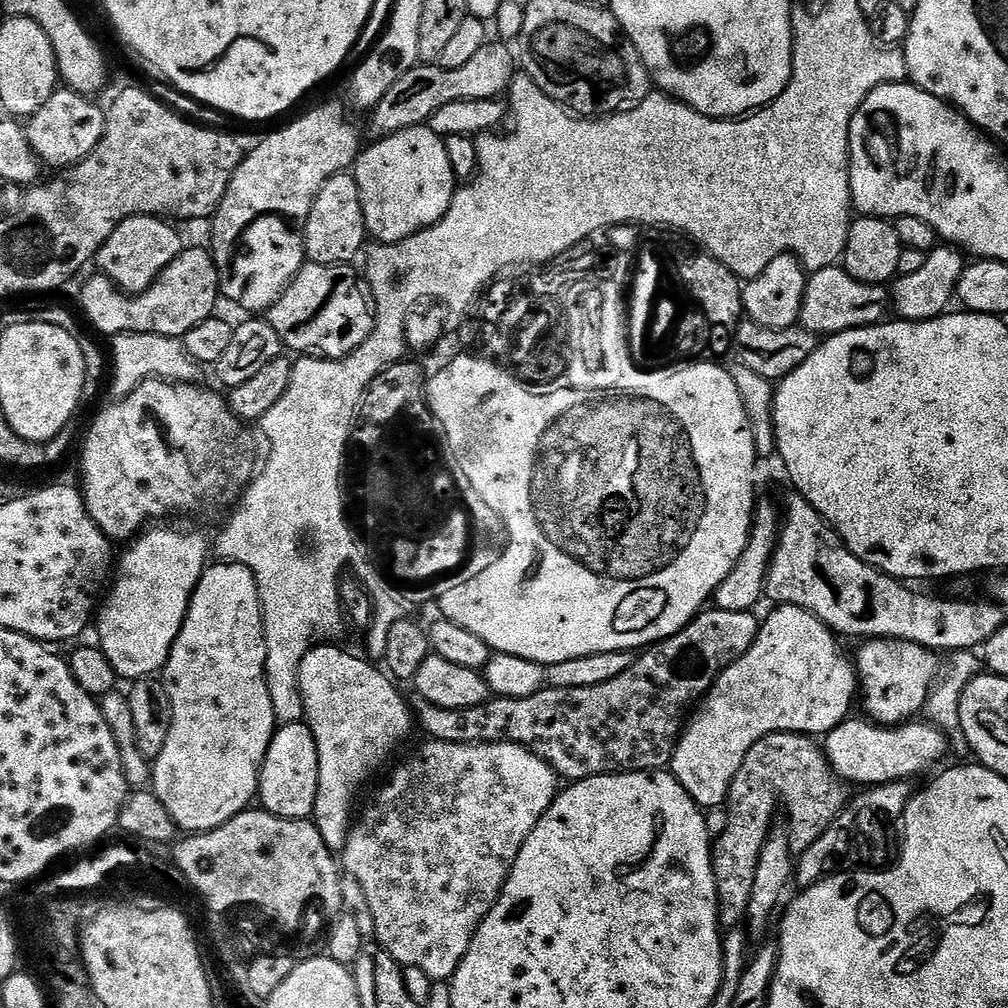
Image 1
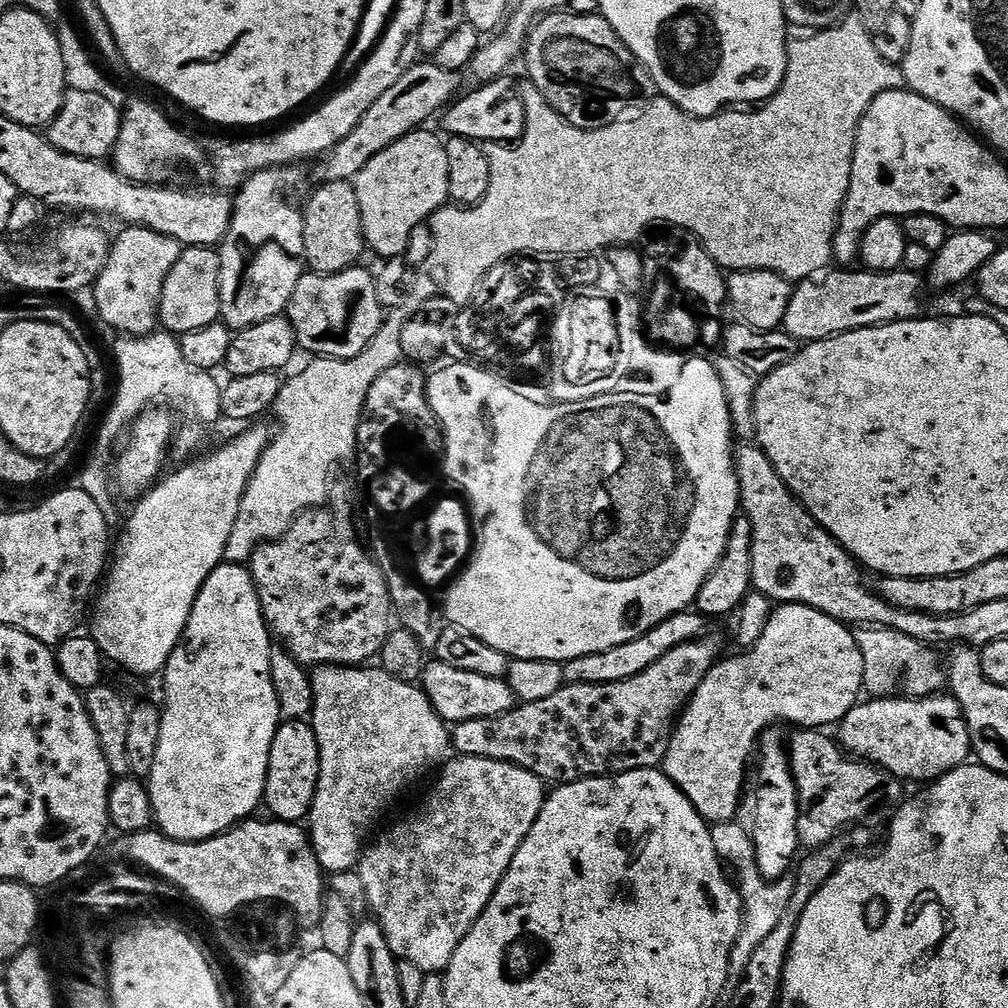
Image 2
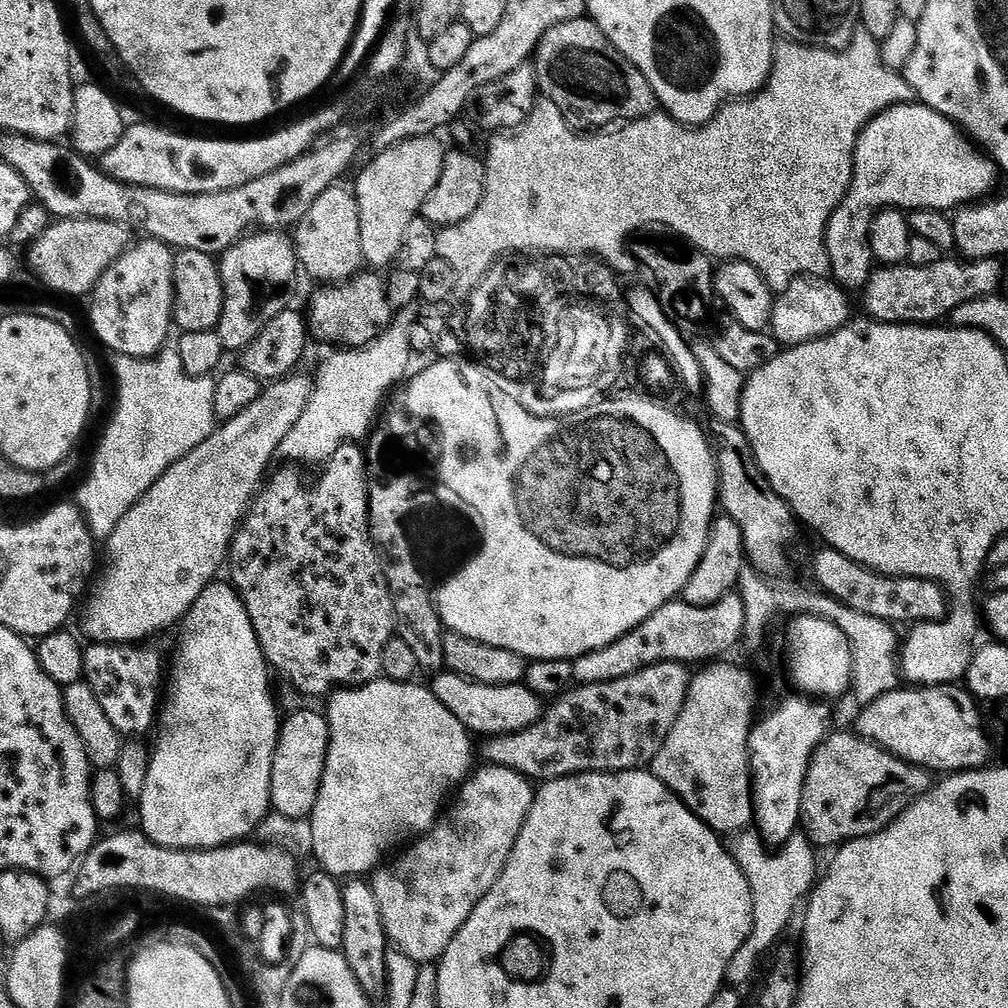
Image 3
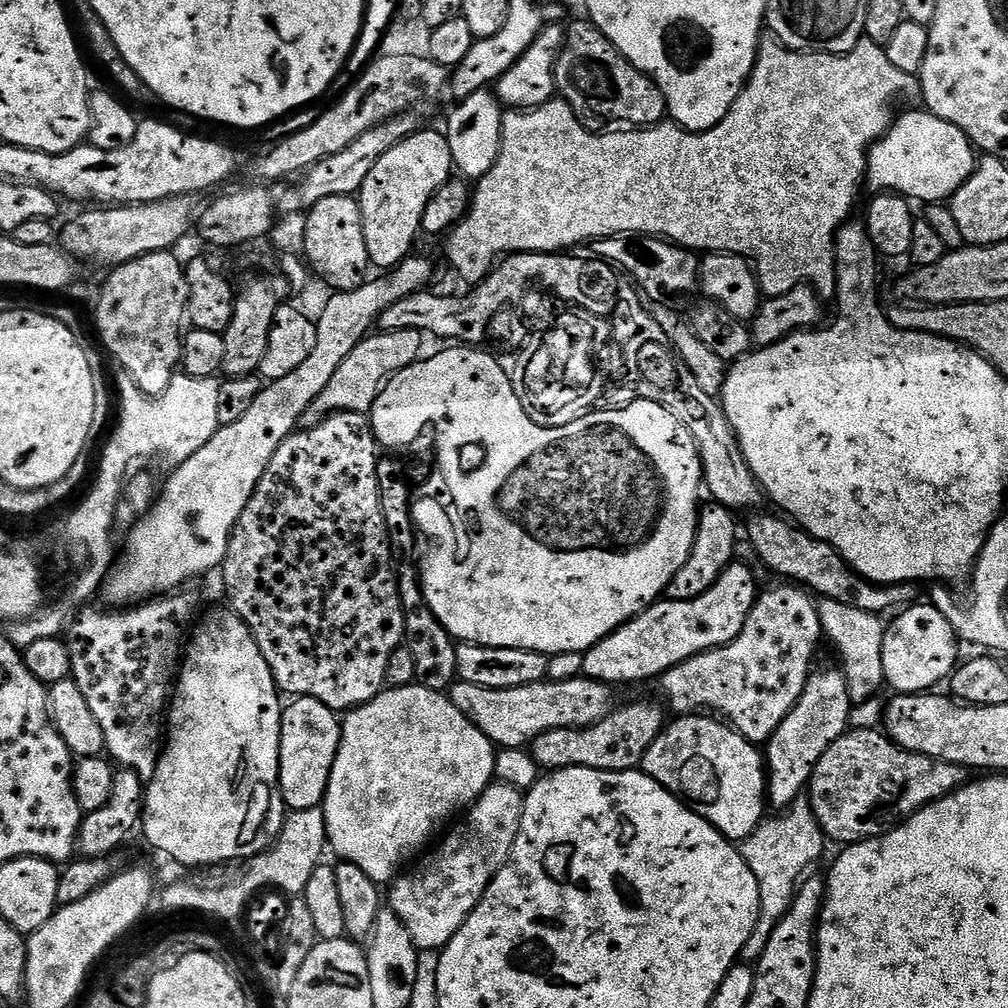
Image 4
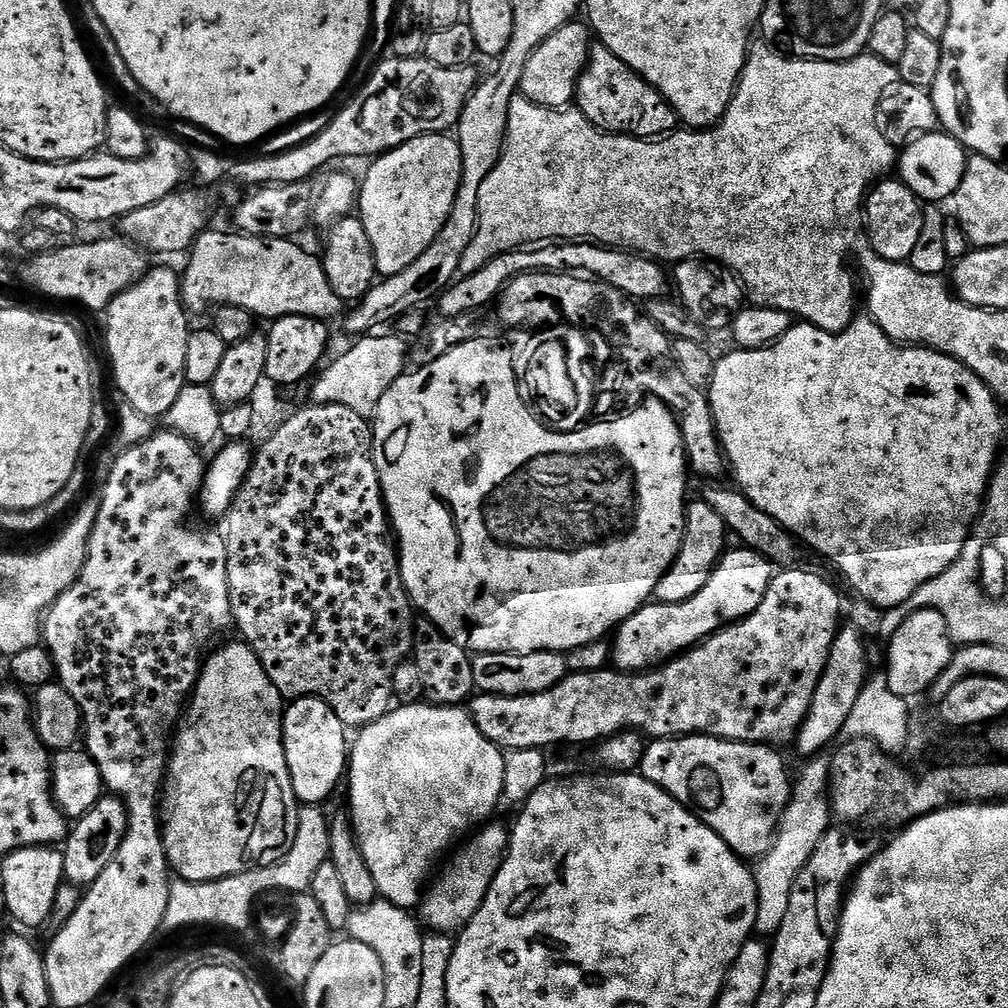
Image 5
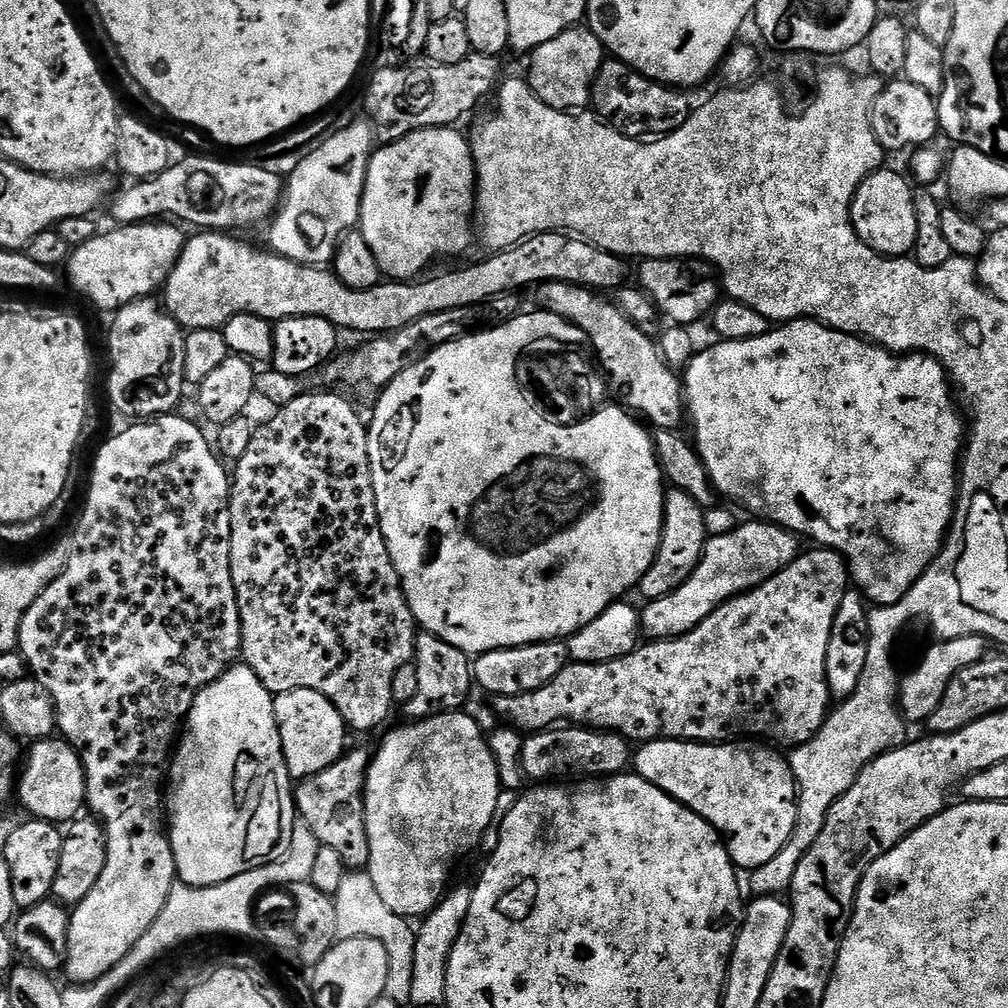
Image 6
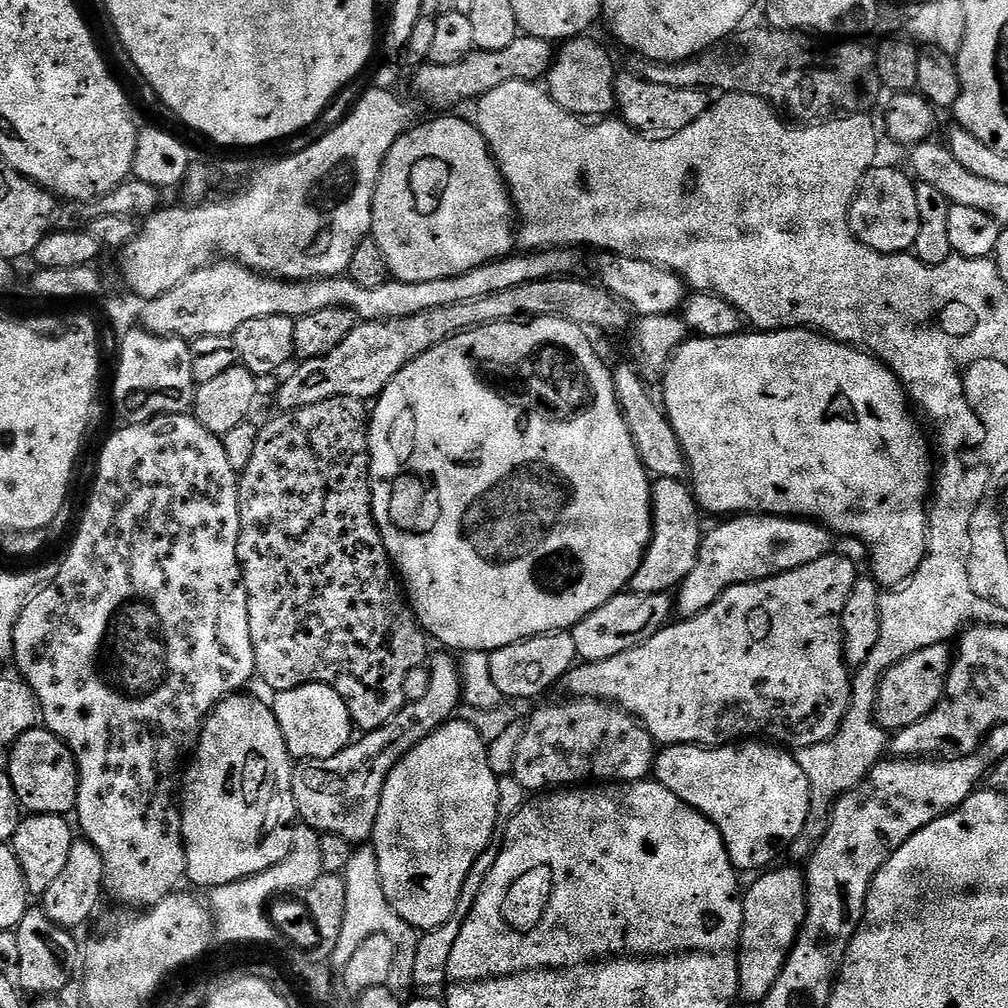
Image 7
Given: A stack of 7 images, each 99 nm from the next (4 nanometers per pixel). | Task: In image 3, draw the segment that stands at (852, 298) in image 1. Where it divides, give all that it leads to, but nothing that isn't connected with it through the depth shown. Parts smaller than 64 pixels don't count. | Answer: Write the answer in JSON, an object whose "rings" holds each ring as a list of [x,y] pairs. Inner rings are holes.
{"rings":[[[945,258],[934,262],[934,266],[914,266],[910,263],[889,264],[880,266],[869,275],[868,284],[862,290],[864,308],[871,319],[880,324],[919,324],[932,326],[943,318],[951,317],[958,306],[966,302],[974,302],[983,296],[997,295],[1001,290],[1000,283],[1004,280],[1004,268],[999,259],[995,260],[966,260],[963,258]],[[796,277],[790,282],[790,286],[786,286],[786,290],[772,301],[772,316],[768,322],[770,335],[784,348],[793,348],[834,334],[838,329],[846,327],[854,316],[847,294],[849,295],[831,278]]]}

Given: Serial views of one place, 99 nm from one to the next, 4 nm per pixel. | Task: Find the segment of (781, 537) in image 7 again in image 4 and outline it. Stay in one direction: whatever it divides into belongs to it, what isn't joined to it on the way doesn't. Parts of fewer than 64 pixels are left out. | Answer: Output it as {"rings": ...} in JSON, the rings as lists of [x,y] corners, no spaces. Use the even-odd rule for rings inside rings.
{"rings":[[[734,562],[721,574],[718,582],[706,594],[702,594],[698,598],[693,600],[661,598],[655,601],[649,608],[639,612],[634,619],[627,620],[620,628],[615,628],[609,636],[602,638],[584,653],[583,675],[587,679],[597,680],[609,686],[640,684],[643,680],[654,679],[655,676],[656,679],[663,677],[664,673],[669,672],[674,666],[703,652],[708,652],[711,648],[721,648],[734,642],[734,638],[738,638],[742,634],[742,630],[746,626],[746,618],[758,599],[756,576],[751,571],[753,569],[749,565]]]}

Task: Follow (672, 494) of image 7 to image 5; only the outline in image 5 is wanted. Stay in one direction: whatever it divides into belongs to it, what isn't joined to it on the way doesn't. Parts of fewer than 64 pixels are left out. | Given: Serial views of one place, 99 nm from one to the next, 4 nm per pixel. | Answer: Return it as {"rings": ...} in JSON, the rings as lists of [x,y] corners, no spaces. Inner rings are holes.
{"rings":[[[696,498],[696,501],[689,503],[684,510],[684,541],[674,558],[674,562],[667,570],[664,576],[651,594],[651,599],[658,604],[677,604],[686,602],[686,598],[694,598],[698,590],[702,588],[712,576],[712,572],[719,564],[721,556],[726,549],[726,534],[728,527],[726,522],[714,510],[714,506],[707,504],[703,498]]]}

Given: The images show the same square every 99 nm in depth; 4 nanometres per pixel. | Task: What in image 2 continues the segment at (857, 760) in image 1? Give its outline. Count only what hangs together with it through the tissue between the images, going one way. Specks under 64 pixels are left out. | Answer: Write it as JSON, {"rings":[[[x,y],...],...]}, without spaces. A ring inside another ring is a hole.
{"rings":[[[935,694],[920,699],[909,698],[868,698],[858,702],[842,718],[838,725],[838,743],[849,756],[870,764],[876,764],[879,768],[886,769],[894,774],[901,782],[908,780],[924,780],[931,782],[952,772],[956,768],[969,763],[972,751],[972,735],[968,729],[968,723],[964,712],[955,696],[951,694]]]}

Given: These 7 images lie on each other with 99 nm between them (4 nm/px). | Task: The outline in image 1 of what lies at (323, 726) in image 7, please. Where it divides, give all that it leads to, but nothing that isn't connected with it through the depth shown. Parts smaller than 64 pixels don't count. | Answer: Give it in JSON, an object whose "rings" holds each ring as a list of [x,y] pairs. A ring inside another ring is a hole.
{"rings":[[[304,722],[279,725],[260,767],[259,803],[264,803],[261,804],[263,811],[274,814],[278,818],[307,820],[314,810],[314,798],[318,798],[318,746],[314,742],[314,734]]]}

